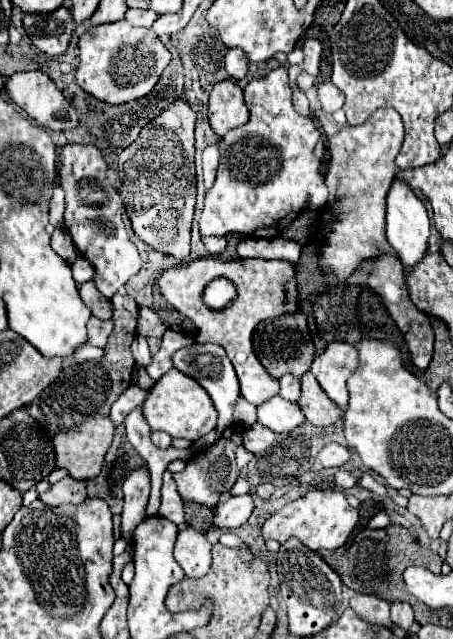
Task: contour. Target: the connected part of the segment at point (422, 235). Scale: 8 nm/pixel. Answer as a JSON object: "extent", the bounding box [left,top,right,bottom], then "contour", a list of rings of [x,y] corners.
{"extent":[387,176,429,270],"contour":[[[395,176],[389,194],[387,194],[387,240],[397,250],[405,270],[417,264],[423,254],[427,252],[427,238],[429,238],[429,216],[425,204],[415,196],[407,182]]]}

